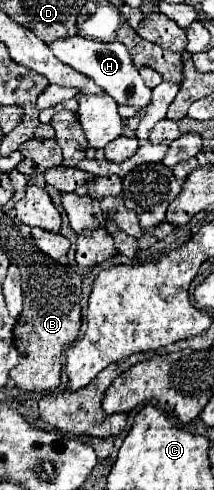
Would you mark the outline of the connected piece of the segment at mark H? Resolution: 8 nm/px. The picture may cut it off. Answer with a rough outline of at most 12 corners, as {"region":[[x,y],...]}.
{"region":[[74,35],[48,47],[118,105],[144,109],[150,89],[122,43]]}

